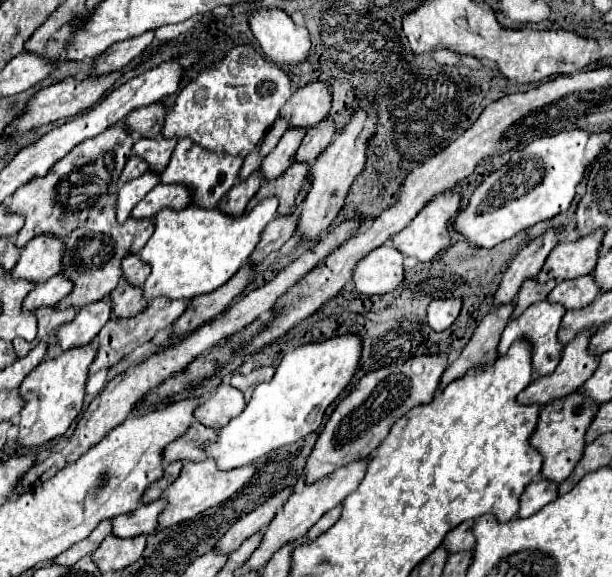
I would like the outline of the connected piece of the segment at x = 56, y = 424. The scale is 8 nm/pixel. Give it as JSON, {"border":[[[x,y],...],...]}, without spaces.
{"border":[[[87,344],[81,348],[65,350],[55,358],[47,358],[33,372],[29,372],[29,376],[19,386],[19,396],[25,400],[25,408],[21,410],[21,422],[19,422],[19,444],[37,448],[65,434],[65,430],[81,412],[87,372],[95,356],[97,348],[93,344]]]}

